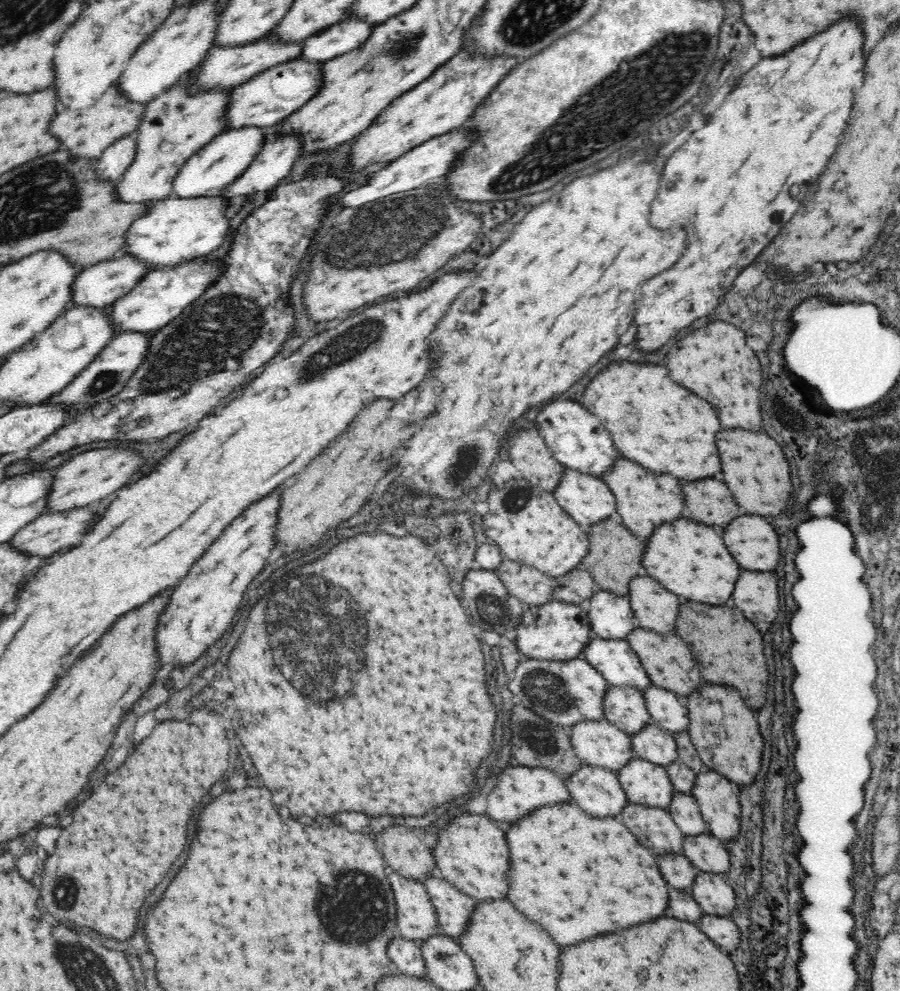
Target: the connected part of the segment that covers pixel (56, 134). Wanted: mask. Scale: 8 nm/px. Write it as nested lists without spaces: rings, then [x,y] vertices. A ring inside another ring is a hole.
[[[116,84],[112,85],[99,100],[84,110],[59,110],[48,124],[49,134],[60,142],[60,148],[70,151],[70,160],[97,160],[110,145],[120,138],[135,135],[147,105],[132,103],[126,99]]]

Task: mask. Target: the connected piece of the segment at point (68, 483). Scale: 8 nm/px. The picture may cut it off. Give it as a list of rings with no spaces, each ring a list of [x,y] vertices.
[[[102,448],[85,451],[60,465],[54,470],[51,492],[45,510],[41,514],[66,514],[76,508],[84,508],[92,502],[114,494],[118,488],[130,482],[132,474],[142,468],[142,456],[130,448]]]

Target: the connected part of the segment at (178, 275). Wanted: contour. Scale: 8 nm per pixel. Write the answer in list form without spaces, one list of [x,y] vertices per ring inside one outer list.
[[[192,259],[175,267],[150,270],[143,280],[128,294],[115,300],[107,309],[114,334],[154,333],[182,314],[182,310],[192,304],[210,284],[218,281],[222,265],[217,261]]]

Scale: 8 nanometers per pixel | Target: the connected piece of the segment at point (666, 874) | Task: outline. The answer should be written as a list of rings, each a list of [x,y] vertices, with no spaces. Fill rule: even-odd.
[[[669,852],[656,856],[656,862],[662,878],[670,887],[689,891],[694,882],[694,876],[699,871],[682,854]]]

